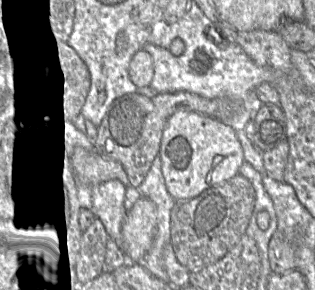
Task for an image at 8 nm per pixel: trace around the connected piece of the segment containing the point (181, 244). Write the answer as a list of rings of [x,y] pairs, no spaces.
[[[238,174],[195,198],[176,201],[171,210],[170,241],[178,262],[193,272],[223,258],[246,234],[255,197],[252,183]]]

